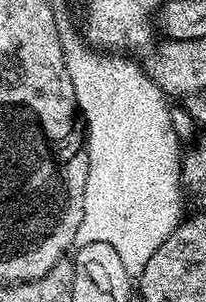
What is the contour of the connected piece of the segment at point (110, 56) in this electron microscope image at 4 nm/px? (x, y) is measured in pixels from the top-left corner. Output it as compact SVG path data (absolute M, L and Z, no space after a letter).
M66 20L59 21L58 31L60 32L60 48L64 48L64 60L68 68L68 76L72 76L72 88L76 92L76 100L78 101L78 109L80 117L84 123L86 131L86 147L88 148L88 184L84 188L84 220L80 220L80 228L74 237L74 246L87 246L88 244L112 244L112 248L116 248L116 252L120 255L120 260L124 263L124 268L128 268L128 272L132 276L140 276L144 272L144 264L148 264L148 260L152 260L152 252L156 252L156 248L160 248L160 244L164 244L164 240L168 240L168 236L172 236L172 232L183 221L182 214L182 198L184 202L184 187L182 184L182 156L183 147L178 147L178 134L174 131L174 118L170 115L170 106L167 95L154 81L146 75L145 69L141 65L138 66L134 62L129 62L129 57L115 56L113 53L98 53L88 45L85 37Z

